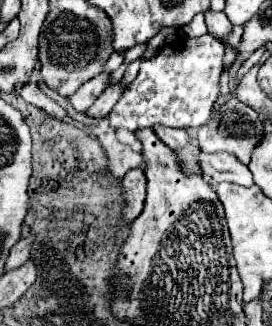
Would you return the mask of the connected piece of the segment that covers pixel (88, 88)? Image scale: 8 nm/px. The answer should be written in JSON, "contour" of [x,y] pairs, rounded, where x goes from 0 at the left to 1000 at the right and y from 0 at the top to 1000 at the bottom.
{"contour":[[[379,218],[379,224],[349,230],[327,255],[305,255],[298,273],[254,298],[261,322],[268,322],[283,340],[320,340],[320,328],[342,322],[342,310],[401,267],[401,242],[408,242],[408,224]]]}

